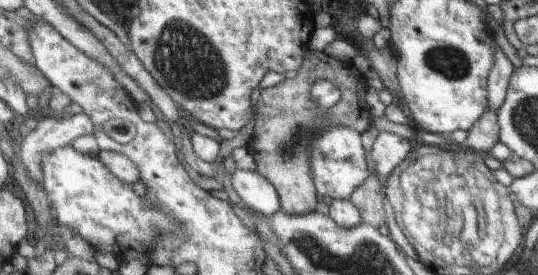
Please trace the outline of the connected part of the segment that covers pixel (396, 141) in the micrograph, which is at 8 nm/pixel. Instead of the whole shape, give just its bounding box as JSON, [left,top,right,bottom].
[371,131,413,178]

